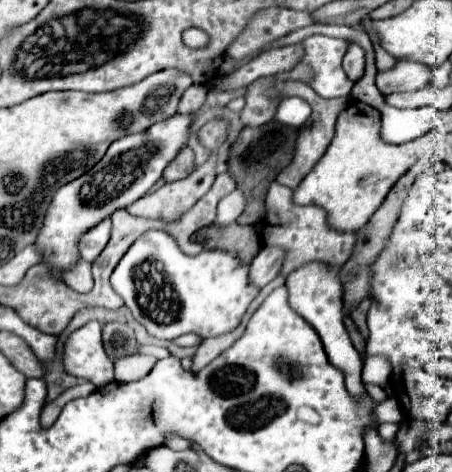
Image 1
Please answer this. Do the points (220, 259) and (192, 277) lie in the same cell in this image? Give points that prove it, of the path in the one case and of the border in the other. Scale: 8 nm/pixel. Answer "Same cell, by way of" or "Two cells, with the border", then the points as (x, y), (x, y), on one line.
Same cell, by way of (206, 270)

